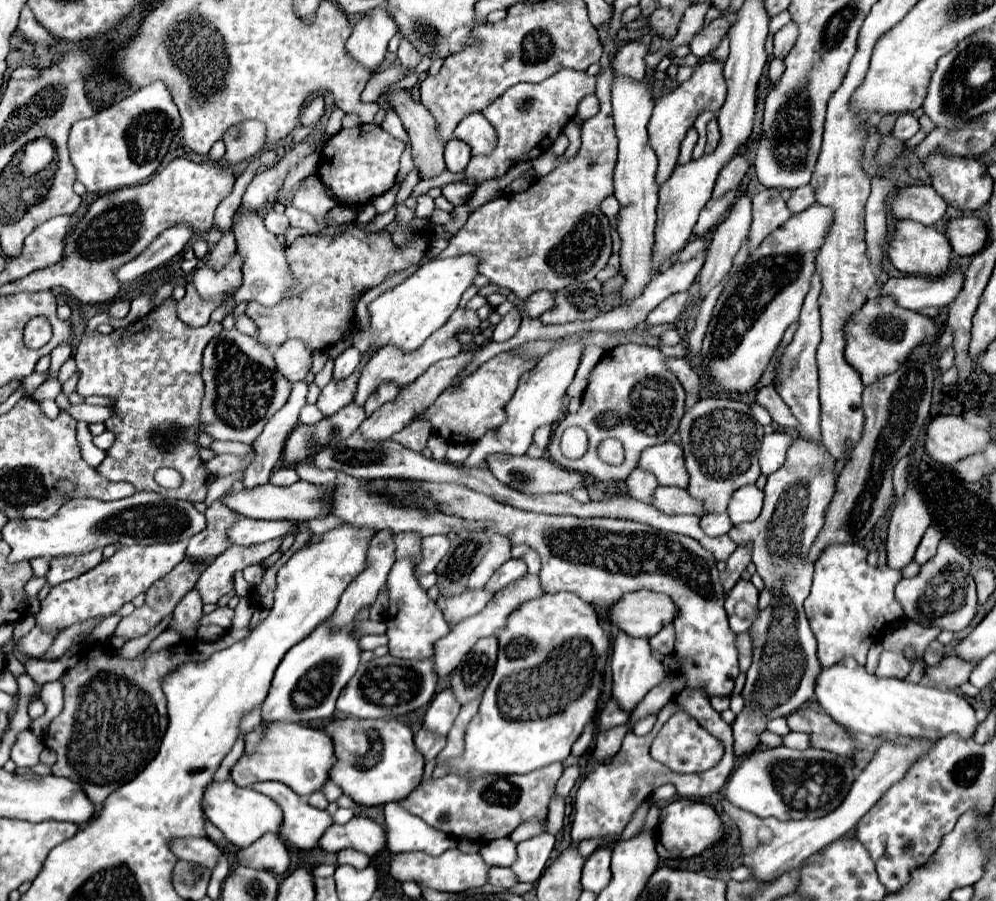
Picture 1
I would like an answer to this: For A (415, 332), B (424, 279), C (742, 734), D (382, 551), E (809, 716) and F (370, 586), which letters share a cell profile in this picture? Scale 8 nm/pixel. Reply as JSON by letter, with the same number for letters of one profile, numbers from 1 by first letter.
{"A":1,"B":1,"C":2,"D":3,"E":4,"F":3}

